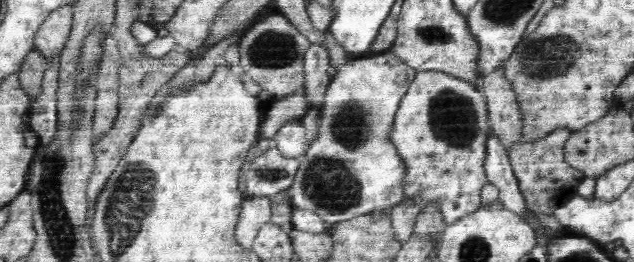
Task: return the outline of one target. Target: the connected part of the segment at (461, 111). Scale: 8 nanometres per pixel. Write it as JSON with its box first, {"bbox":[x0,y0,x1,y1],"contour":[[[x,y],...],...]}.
{"bbox":[390,71,492,225],"contour":[[[419,71],[400,101],[390,132],[390,143],[396,147],[398,157],[406,167],[403,198],[417,200],[421,209],[435,199],[440,199],[437,209],[448,225],[482,207],[481,191],[488,184],[484,170],[487,136],[492,132],[488,123],[487,100],[480,89],[442,71]]]}

